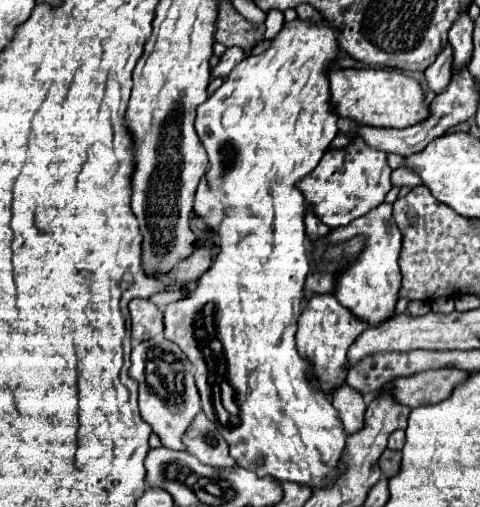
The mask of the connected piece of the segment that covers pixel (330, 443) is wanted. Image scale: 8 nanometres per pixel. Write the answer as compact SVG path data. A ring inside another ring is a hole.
M298 17L294 21L286 21L284 27L280 29L280 33L272 39L270 47L264 53L260 53L256 57L242 59L232 69L232 73L224 79L222 87L214 95L210 95L206 103L202 103L198 107L196 131L198 131L198 137L202 141L202 145L208 151L208 157L210 157L210 167L208 167L206 179L208 179L208 185L212 189L222 189L224 191L226 219L220 225L220 249L222 251L220 251L218 259L212 263L212 267L198 279L198 287L190 293L190 297L186 297L186 299L182 299L178 303L168 305L166 313L164 313L164 337L168 341L176 343L186 353L190 363L194 365L196 387L198 387L200 397L202 397L204 413L206 413L206 417L210 421L216 423L220 435L228 441L230 455L236 459L236 463L240 467L244 467L244 469L254 471L258 477L270 475L276 481L292 481L292 483L298 483L298 485L304 485L304 487L310 487L310 489L322 489L322 487L326 487L328 483L332 483L332 481L336 481L340 477L338 465L340 465L340 461L344 457L346 437L348 437L346 431L344 431L344 425L342 425L342 421L338 417L338 411L332 407L330 399L326 395L322 395L322 391L316 391L314 385L306 379L308 363L298 355L296 341L294 341L294 335L296 335L296 329L298 329L298 313L302 313L304 279L306 279L306 275L310 271L310 257L308 257L310 253L308 253L308 247L304 245L306 243L306 231L304 231L304 211L306 211L306 205L304 205L304 195L296 189L296 181L306 177L306 173L310 173L318 165L318 161L322 159L322 155L326 153L328 145L332 143L332 139L338 133L338 115L336 115L336 111L332 107L332 101L330 101L330 83L328 83L330 67L336 61L338 49L340 49L338 33L340 33L340 29L328 25L326 21L312 23L312 21L304 21L304 19L298 19ZM206 303L214 305L214 323L212 323L212 327L208 323L204 323L202 307ZM222 383L232 385L234 401L238 405L238 417L228 419L228 421L220 421L218 413L216 413L216 407L214 407L214 391L220 391Z

